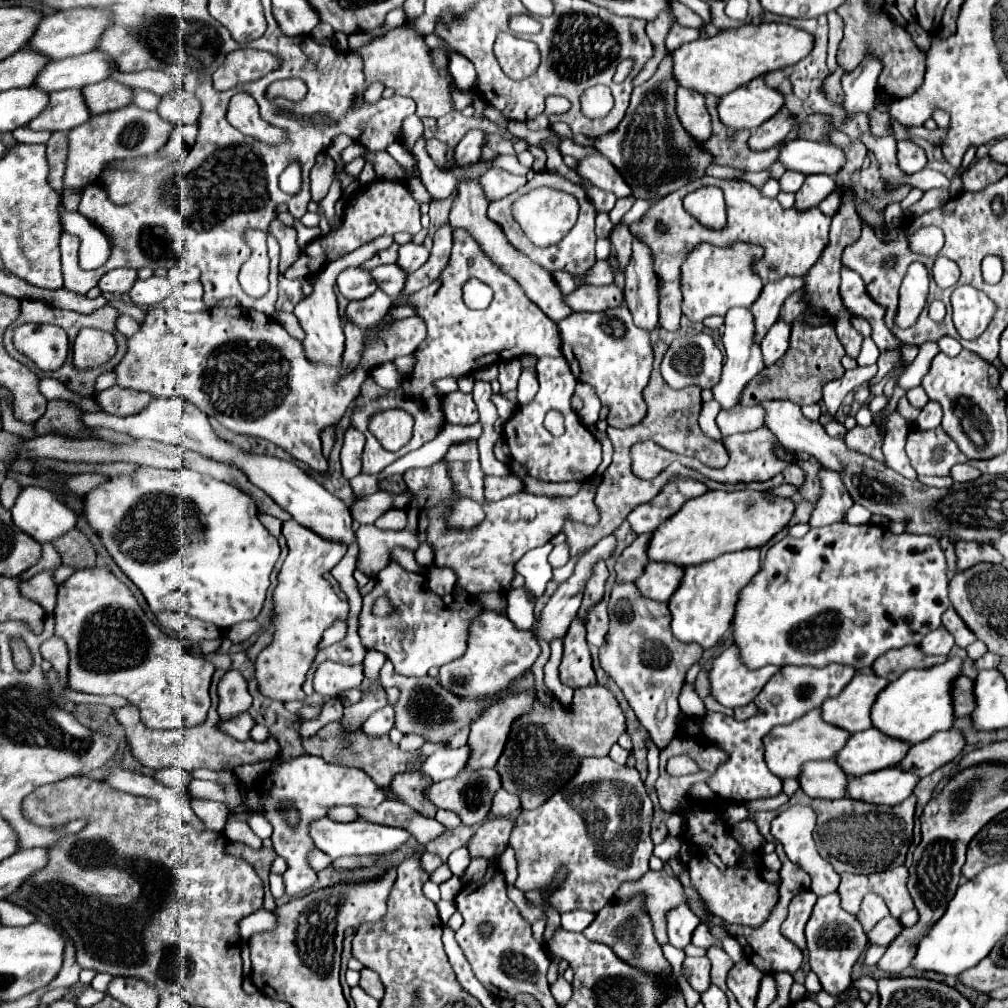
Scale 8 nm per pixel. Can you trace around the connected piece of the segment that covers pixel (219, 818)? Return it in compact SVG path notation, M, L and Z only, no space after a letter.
M191 800L191 808L207 824L209 830L215 830L215 832L223 830L223 822L225 822L225 816L227 816L227 804Z

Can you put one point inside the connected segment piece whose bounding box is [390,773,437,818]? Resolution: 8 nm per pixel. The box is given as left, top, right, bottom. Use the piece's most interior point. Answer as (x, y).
(408, 787)

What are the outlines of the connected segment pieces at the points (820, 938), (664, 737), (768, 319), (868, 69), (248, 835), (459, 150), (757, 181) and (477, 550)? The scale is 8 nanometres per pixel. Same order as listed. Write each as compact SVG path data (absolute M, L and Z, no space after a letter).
M827 894L817 898L815 910L805 926L809 966L819 976L821 986L829 994L841 994L851 984L851 968L867 950L867 938L853 914L847 914L839 906L839 894Z
M633 584L615 586L611 590L607 610L609 632L605 636L605 644L599 648L601 668L621 688L639 722L649 730L655 746L663 750L677 734L677 696L683 688L685 674L701 658L703 648L699 644L685 644L673 638L667 604L643 598Z
M783 278L779 282L769 282L763 286L759 298L749 308L753 314L753 322L755 322L755 334L753 334L755 344L761 344L767 330L779 318L779 308L783 304L783 300L789 294L797 292L801 286L803 286L801 278Z
M867 52L863 62L855 70L843 76L841 84L845 92L847 116L853 116L855 112L873 110L873 102L877 96L877 80L881 72L883 72L883 62L879 62L879 58Z
M229 820L229 824L225 824L225 834L231 842L243 842L253 850L263 848L261 840L251 832L251 828L245 822L237 822L237 820Z
M481 130L467 132L465 138L453 150L453 162L451 162L451 166L465 166L465 164L477 162L481 158L481 146L483 146L483 142L485 142L485 134Z
M765 170L765 172L757 172L757 174L751 174L751 172L745 172L741 178L739 178L741 182L749 182L751 186L757 186L757 188L761 188L767 180L769 180L769 172Z
M593 480L581 484L581 490L571 498L549 498L549 496L535 496L527 492L513 494L491 506L483 504L485 520L475 526L473 530L447 530L443 524L443 516L449 512L451 502L441 502L429 510L429 538L435 550L435 566L451 568L457 576L457 586L463 588L467 594L475 596L481 592L501 592L505 594L511 588L511 580L515 576L515 562L531 548L547 544L555 534L561 532L565 516L571 520L597 524L599 514L593 504L595 488L591 488Z

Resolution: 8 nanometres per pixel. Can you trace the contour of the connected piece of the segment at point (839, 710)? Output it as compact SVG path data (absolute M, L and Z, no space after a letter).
M857 672L853 680L841 690L839 696L827 698L821 704L823 720L851 734L871 728L871 718L869 718L871 702L875 702L877 694L887 684L889 682L885 678Z

